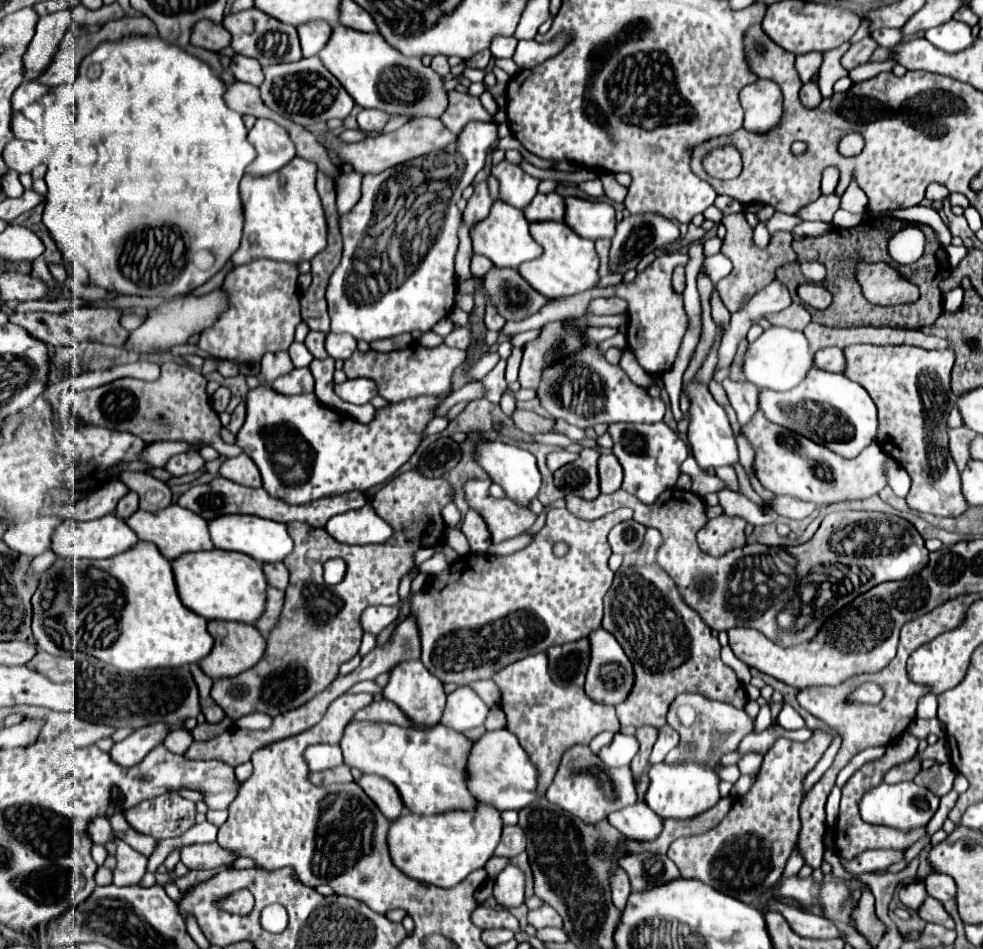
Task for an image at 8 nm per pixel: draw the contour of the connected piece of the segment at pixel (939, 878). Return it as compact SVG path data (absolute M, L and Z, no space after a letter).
M929 873L929 875L923 879L923 883L925 883L927 893L929 893L931 897L939 899L941 903L953 899L955 893L957 893L957 887L955 887L953 879L951 879L949 875L943 875L943 873Z

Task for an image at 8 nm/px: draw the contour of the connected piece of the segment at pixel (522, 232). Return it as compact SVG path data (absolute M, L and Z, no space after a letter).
M495 201L489 215L471 229L471 241L473 251L491 259L497 267L519 267L523 261L531 261L541 255L541 247L531 237L529 221L525 219L523 211L517 211L503 201Z

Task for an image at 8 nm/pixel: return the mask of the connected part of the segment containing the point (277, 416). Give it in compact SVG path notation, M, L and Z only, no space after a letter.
M263 383L261 387L249 391L247 419L239 429L239 433L235 435L235 445L239 445L245 451L245 455L249 455L253 463L259 467L263 477L263 489L269 495L283 499L285 503L303 505L315 499L335 497L349 491L363 493L387 481L403 463L409 461L409 457L415 453L415 449L421 443L427 423L435 417L435 411L445 401L445 397L447 395L437 395L437 397L421 395L417 399L389 403L387 407L377 409L369 425L363 425L345 413L339 415L337 411L323 407L313 393L285 397L275 393L269 383Z

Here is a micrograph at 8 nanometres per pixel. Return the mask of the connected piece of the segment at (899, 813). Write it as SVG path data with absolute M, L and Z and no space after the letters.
M905 781L905 783L895 783L895 785L887 785L881 783L879 787L875 787L873 791L867 791L861 799L861 817L867 823L879 823L879 825L889 825L893 829L899 829L903 833L917 829L917 827L925 827L929 823L929 819L935 815L937 807L939 807L939 797L933 795L931 791L927 791L925 787L915 785L913 781Z

